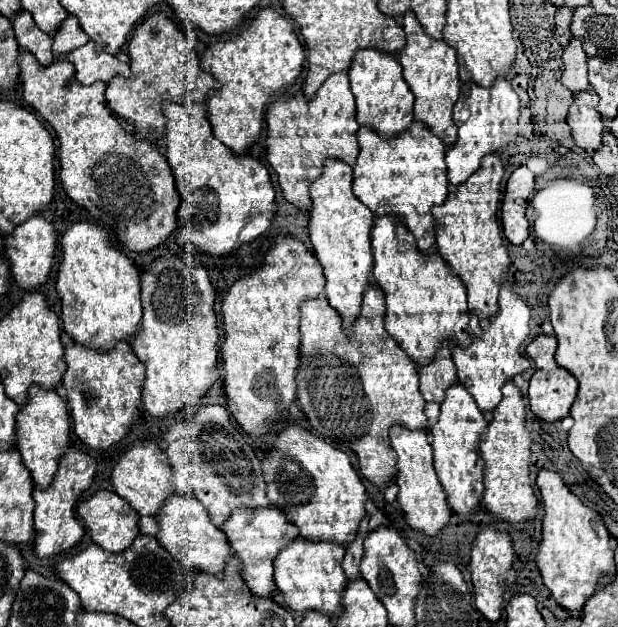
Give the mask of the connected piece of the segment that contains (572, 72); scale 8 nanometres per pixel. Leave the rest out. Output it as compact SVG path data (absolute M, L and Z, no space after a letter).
M573 37L569 41L569 45L563 49L563 85L567 89L571 89L573 93L585 91L589 89L589 81L587 81L587 53L581 47L581 41L577 41L577 37Z

